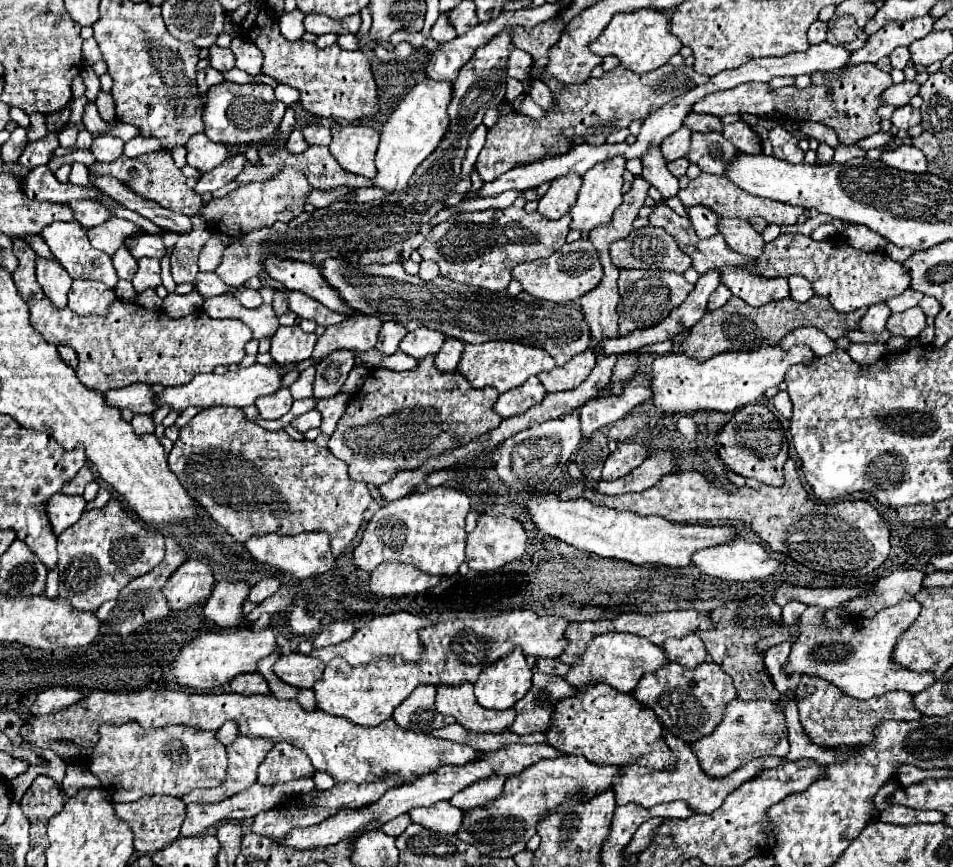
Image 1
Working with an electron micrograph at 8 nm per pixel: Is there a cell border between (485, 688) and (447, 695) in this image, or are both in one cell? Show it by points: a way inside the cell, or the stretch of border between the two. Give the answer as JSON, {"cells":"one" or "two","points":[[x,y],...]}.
{"cells":"two","points":[[473,683],[473,689],[476,695],[476,700],[478,701],[478,704],[480,706],[497,711],[507,710],[514,707]]}

